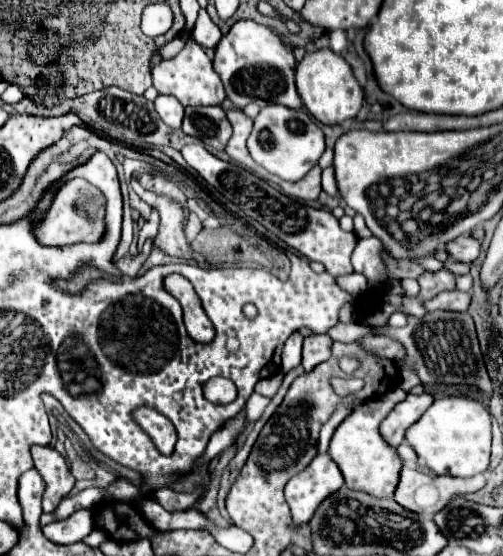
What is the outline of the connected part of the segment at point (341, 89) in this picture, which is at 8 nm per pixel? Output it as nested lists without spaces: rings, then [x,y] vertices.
[[[318,49],[304,55],[304,59],[296,67],[296,87],[306,109],[324,125],[336,125],[354,119],[364,101],[364,91],[356,81],[352,67],[342,55],[334,53],[332,49]]]

